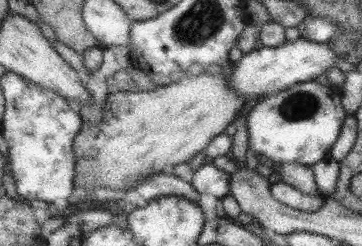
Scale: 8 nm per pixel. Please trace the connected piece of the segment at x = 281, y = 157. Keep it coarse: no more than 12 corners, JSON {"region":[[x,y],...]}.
{"region":[[316,81],[266,94],[245,118],[248,148],[309,167],[346,116]]}

